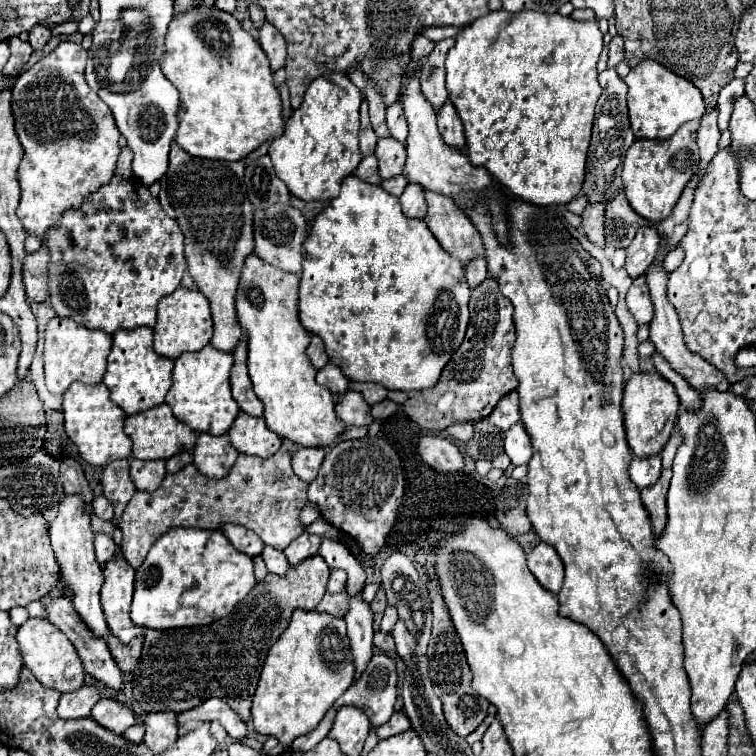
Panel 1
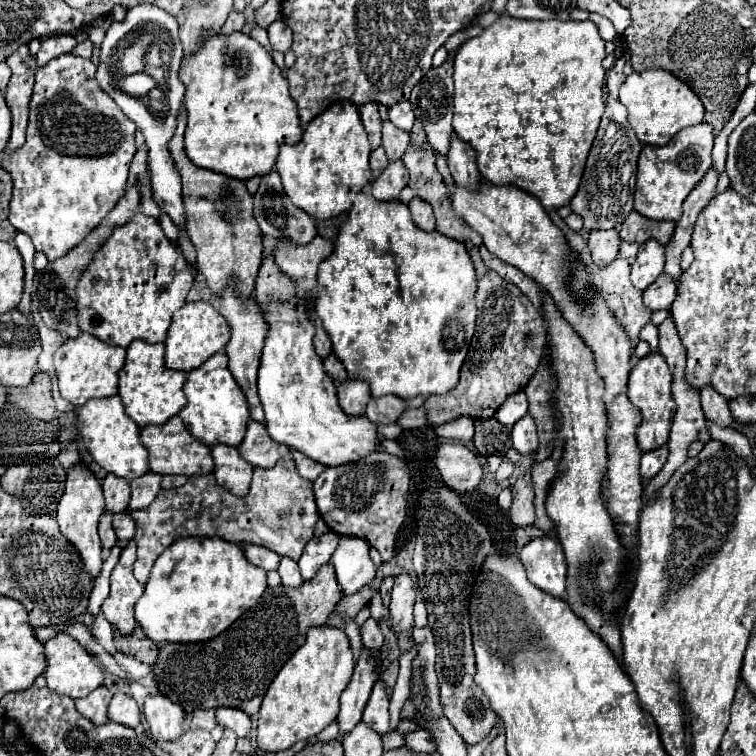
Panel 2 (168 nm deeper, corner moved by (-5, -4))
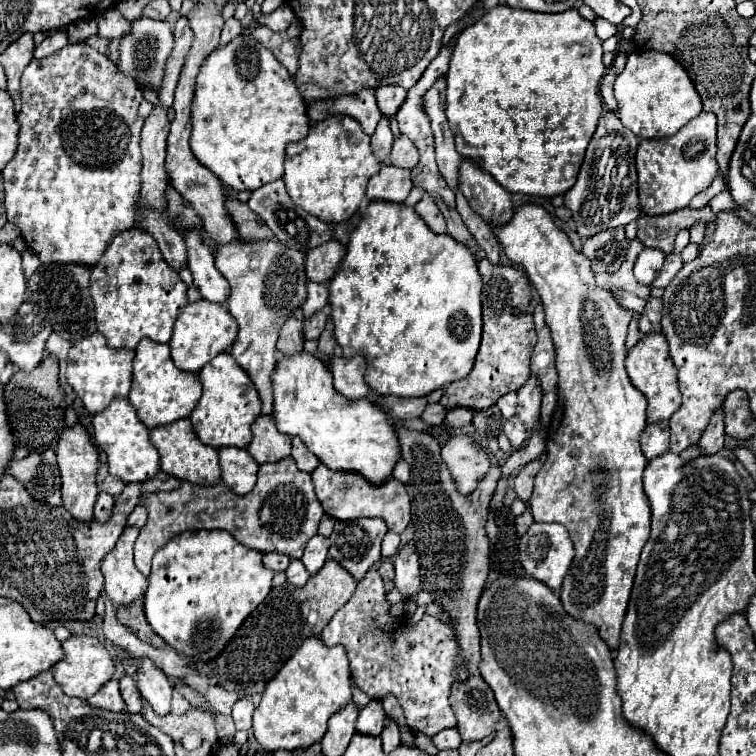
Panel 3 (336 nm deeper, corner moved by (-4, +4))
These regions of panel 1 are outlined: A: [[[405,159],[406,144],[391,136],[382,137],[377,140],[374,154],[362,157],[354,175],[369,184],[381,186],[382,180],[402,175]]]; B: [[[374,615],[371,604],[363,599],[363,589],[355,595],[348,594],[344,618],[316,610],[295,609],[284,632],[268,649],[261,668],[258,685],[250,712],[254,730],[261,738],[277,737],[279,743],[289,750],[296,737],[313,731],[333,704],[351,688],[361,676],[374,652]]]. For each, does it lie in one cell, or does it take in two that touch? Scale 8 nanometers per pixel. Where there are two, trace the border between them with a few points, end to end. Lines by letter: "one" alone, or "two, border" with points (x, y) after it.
A: two, border (374, 154), (377, 160), (377, 172), (382, 179)
B: two, border (344, 618), (346, 635), (353, 659), (354, 679)

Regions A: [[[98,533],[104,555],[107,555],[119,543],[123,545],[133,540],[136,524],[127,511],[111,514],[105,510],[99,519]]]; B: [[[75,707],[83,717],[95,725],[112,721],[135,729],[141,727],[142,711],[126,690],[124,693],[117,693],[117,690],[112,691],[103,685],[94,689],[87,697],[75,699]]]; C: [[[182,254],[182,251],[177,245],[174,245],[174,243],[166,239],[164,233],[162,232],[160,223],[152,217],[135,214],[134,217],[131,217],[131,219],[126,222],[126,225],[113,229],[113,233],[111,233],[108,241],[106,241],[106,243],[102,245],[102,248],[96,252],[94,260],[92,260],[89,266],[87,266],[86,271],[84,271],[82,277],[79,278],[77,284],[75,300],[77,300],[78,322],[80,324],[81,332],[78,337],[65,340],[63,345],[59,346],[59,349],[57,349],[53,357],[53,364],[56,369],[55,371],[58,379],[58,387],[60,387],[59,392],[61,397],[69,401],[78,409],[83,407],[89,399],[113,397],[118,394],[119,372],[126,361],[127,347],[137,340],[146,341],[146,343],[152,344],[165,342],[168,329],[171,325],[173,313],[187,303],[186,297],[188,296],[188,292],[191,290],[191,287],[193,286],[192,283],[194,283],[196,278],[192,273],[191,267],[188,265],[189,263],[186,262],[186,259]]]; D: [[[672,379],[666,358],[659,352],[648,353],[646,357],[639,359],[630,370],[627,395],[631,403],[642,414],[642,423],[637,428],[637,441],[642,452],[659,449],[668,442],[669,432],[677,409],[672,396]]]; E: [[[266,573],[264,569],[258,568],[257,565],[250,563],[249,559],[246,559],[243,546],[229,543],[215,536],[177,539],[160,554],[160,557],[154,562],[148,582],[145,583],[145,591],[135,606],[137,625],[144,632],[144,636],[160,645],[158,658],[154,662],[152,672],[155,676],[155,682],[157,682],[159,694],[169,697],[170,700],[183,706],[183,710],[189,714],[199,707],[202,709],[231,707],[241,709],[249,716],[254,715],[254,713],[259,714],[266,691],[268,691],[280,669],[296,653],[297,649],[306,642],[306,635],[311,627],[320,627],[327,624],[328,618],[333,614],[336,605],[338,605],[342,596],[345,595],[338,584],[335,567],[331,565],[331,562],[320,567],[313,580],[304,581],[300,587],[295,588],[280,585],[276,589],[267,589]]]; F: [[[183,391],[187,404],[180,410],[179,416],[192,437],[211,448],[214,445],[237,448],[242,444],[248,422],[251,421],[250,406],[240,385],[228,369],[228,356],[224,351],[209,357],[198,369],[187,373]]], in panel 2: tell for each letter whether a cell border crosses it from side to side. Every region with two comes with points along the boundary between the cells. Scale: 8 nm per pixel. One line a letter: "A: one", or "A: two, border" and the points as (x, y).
A: two, border (113, 514), (111, 524), (115, 537), (119, 542)
B: two, border (114, 691), (106, 710), (109, 720)
C: two, border (81, 332), (89, 332), (109, 344), (123, 346), (126, 349)
D: one
E: two, border (267, 589), (252, 607), (215, 637), (202, 642), (165, 642), (160, 645)
F: one

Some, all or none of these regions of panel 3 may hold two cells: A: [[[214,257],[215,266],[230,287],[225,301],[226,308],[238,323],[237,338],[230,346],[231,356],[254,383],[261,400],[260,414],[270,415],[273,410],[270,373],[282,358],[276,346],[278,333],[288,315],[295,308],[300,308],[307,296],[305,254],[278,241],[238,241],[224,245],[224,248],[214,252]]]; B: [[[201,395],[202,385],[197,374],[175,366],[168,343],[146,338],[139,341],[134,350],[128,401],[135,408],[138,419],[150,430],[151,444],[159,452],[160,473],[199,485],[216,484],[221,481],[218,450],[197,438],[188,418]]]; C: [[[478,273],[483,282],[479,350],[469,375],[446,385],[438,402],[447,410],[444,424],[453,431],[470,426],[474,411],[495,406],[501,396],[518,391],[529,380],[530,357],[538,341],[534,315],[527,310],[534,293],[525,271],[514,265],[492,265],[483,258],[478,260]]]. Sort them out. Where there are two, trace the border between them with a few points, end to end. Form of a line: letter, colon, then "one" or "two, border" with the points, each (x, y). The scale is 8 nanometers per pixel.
A: one
B: two, border (187, 418), (185, 416), (177, 418), (166, 424), (155, 426), (150, 430)
C: two, border (447, 410), (454, 406), (465, 406), (473, 411)

